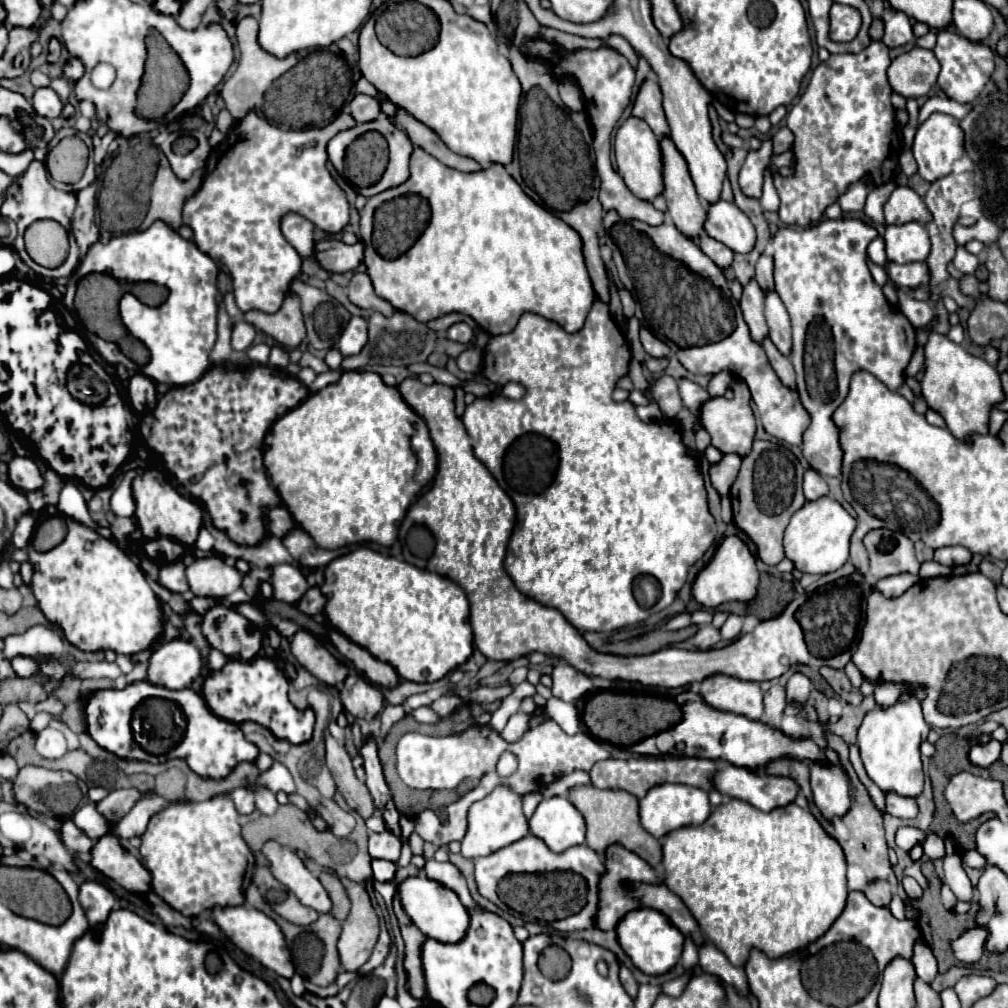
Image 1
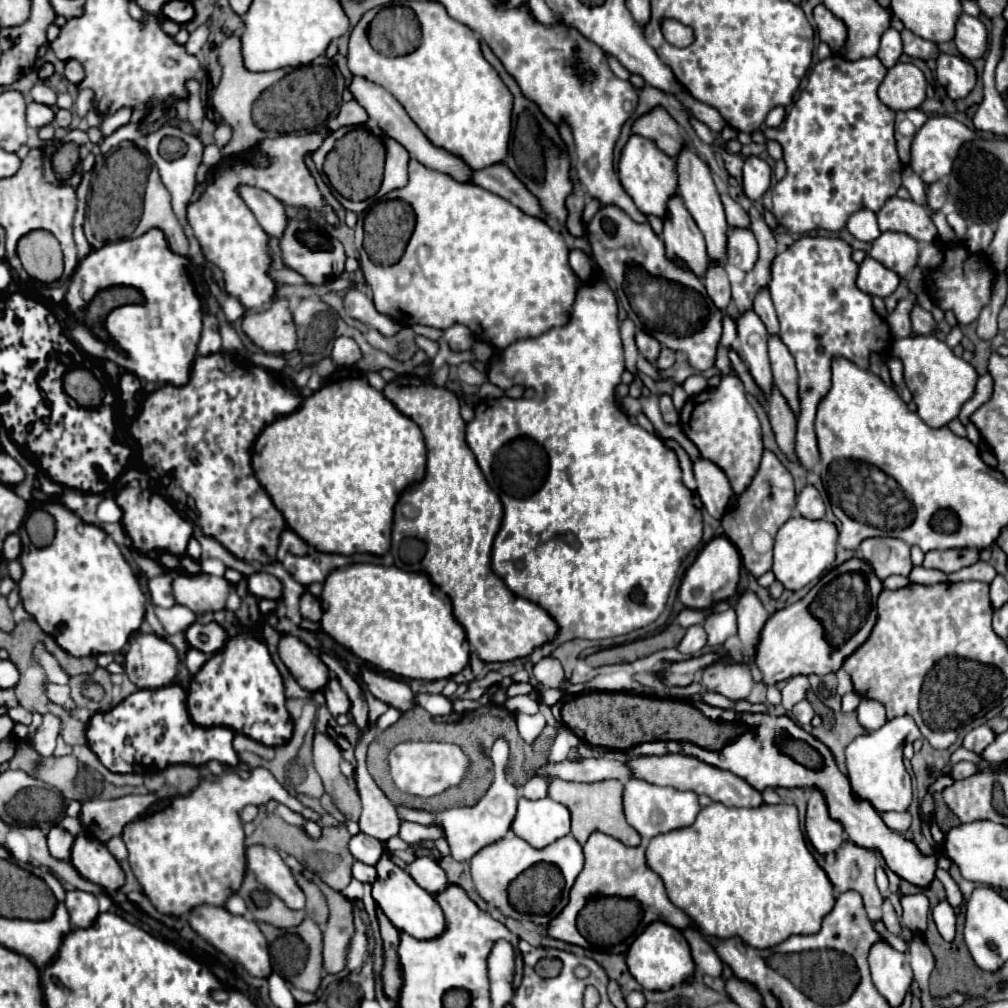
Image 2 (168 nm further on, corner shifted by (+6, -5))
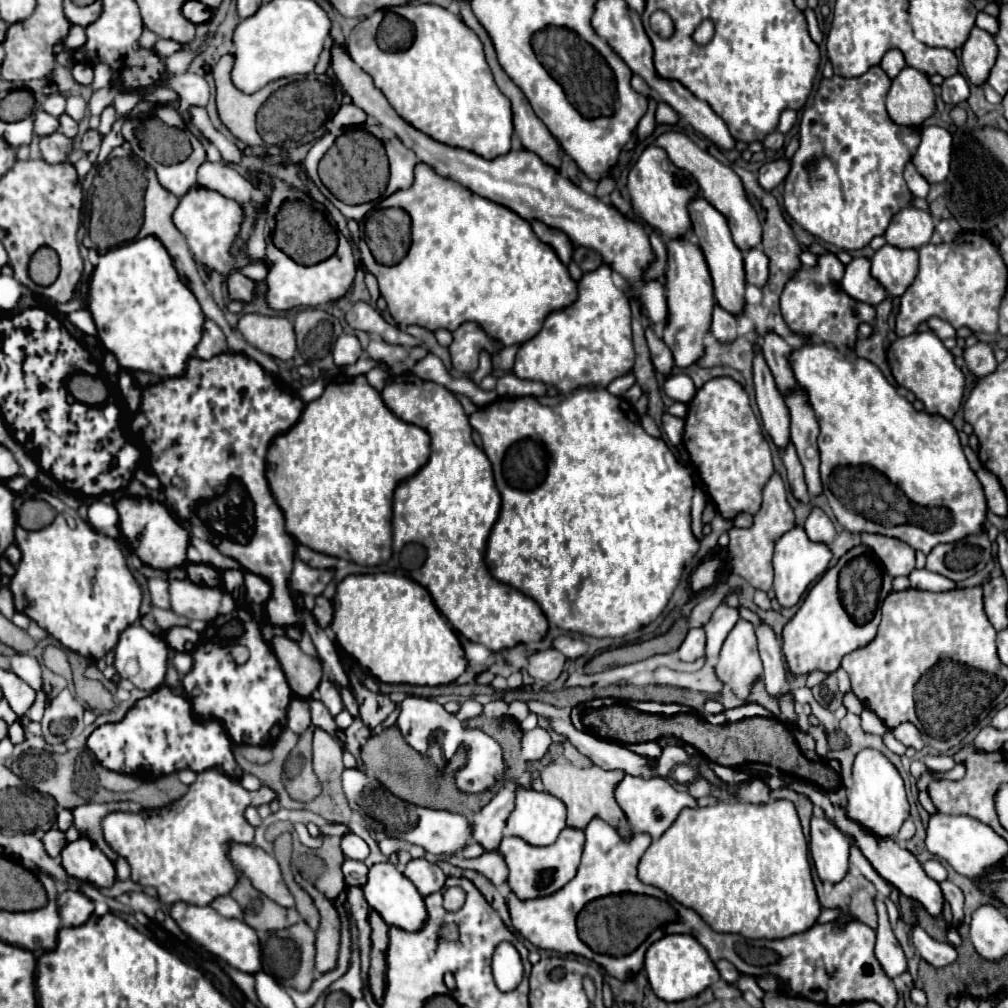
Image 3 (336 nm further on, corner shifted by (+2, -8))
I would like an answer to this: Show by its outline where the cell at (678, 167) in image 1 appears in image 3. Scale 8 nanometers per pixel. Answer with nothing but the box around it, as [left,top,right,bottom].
[663,238,715,368]

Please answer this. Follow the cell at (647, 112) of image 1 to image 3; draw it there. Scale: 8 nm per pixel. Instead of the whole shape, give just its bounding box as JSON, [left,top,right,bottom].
[655,132,761,252]

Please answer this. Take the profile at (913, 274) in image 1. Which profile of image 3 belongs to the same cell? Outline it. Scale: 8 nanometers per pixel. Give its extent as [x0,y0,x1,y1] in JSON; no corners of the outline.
[841,258,887,304]

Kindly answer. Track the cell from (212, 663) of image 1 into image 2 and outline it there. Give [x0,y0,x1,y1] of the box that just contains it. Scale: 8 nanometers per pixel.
[185,649,209,673]

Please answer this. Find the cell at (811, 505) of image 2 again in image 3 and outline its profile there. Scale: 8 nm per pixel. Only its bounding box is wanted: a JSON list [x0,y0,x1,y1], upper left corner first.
[805,508,835,546]

